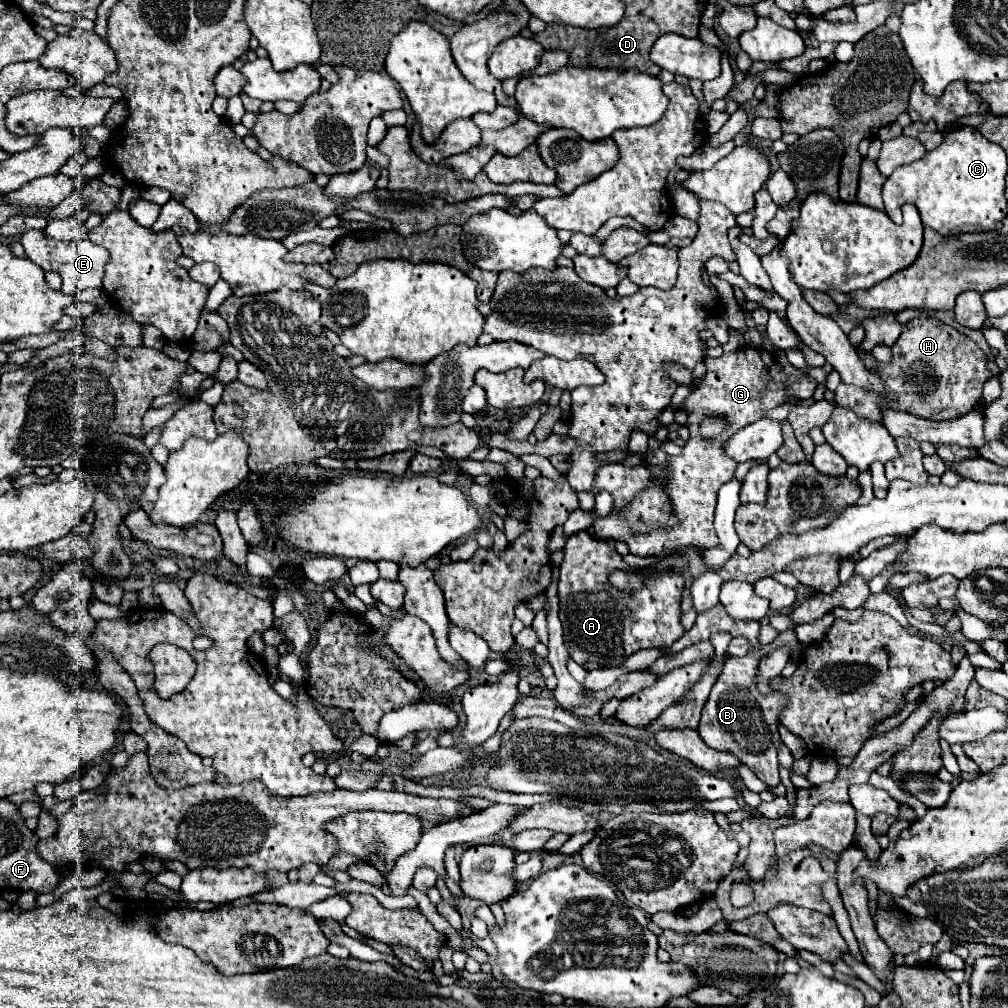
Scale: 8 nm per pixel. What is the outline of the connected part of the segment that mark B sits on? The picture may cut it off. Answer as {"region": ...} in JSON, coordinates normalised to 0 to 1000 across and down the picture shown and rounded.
{"region":[[[784,623],[780,627],[774,627],[774,633],[770,633],[766,639],[758,641],[758,645],[744,645],[736,653],[722,653],[718,659],[718,665],[708,679],[702,696],[696,702],[696,712],[692,718],[694,732],[708,744],[720,744],[728,748],[738,760],[742,760],[758,778],[770,782],[774,778],[772,770],[772,754],[770,744],[774,738],[772,728],[772,708],[776,706],[780,698],[780,690],[774,687],[756,690],[750,683],[750,665],[756,651],[764,649],[768,643],[780,643],[784,641],[784,653],[794,653],[794,637],[790,633],[790,627]]]}

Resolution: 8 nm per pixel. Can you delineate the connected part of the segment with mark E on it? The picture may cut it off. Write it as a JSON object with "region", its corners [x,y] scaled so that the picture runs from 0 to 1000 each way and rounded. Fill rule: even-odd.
{"region":[[[28,228],[22,234],[22,244],[26,248],[26,254],[42,264],[44,268],[54,268],[62,276],[62,286],[60,290],[73,294],[79,288],[85,286],[99,286],[101,284],[101,274],[103,274],[103,264],[107,260],[107,248],[91,242],[89,238],[77,238],[77,240],[60,240],[54,236],[48,236],[44,228]]]}

